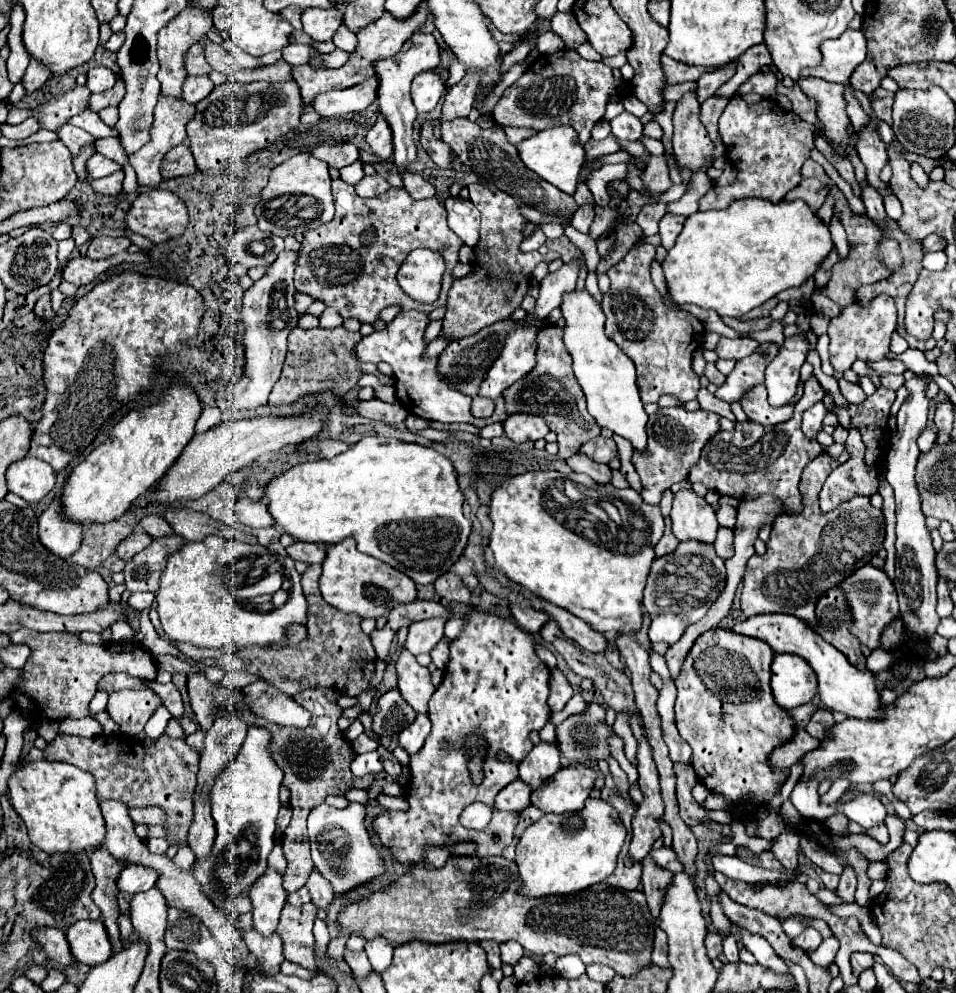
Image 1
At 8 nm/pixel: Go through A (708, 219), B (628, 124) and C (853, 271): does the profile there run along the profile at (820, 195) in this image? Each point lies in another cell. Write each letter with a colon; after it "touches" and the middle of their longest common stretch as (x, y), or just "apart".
A: touches (804, 200)
B: apart
C: touches (819, 181)

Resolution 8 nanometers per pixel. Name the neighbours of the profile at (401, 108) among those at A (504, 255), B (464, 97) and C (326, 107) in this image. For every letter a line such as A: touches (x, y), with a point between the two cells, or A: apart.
A: apart
B: apart
C: touches (378, 86)

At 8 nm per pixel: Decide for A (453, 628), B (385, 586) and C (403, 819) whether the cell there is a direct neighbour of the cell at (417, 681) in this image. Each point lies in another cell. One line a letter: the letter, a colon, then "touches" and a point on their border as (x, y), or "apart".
A: apart
B: apart
C: touches (429, 700)

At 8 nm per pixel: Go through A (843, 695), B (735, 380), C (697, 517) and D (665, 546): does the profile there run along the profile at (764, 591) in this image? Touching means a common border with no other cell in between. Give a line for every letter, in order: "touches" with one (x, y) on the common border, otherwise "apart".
A: touches (782, 613)
B: apart
C: apart
D: apart

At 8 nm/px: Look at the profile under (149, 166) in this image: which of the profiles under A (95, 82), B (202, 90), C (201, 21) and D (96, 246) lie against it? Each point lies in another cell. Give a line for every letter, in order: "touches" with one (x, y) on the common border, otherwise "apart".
A: apart
B: touches (186, 101)
C: touches (169, 94)
D: apart

